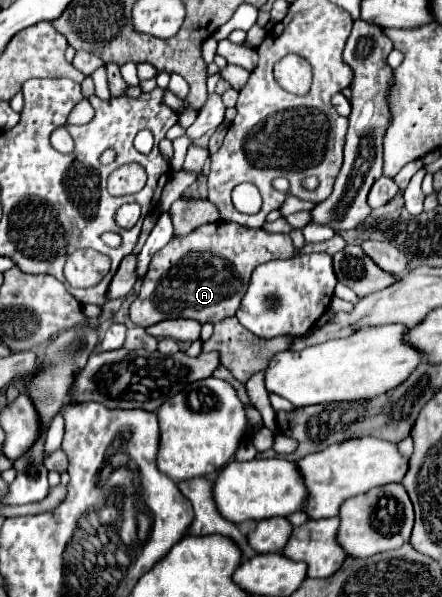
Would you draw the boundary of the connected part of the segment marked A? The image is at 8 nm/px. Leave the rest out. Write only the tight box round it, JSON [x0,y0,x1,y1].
[130,221,294,327]

